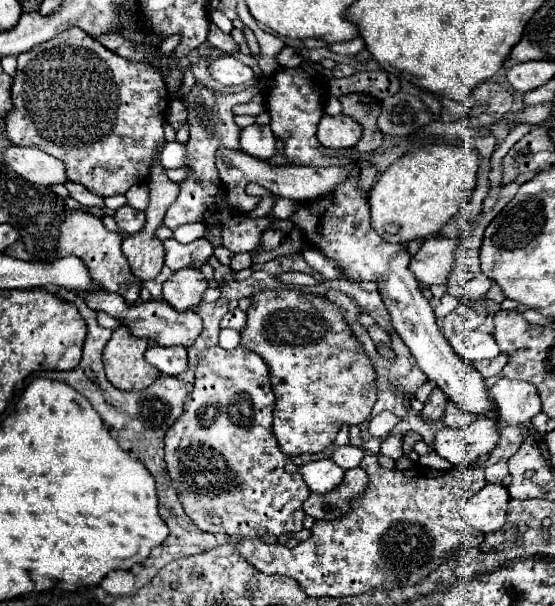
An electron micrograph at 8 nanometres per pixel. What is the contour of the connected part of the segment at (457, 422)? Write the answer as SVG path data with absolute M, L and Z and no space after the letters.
M448 400L446 414L444 414L444 420L442 422L448 428L468 428L474 422L474 416L470 416L468 412L460 412L460 408L456 408L456 404L452 404Z

